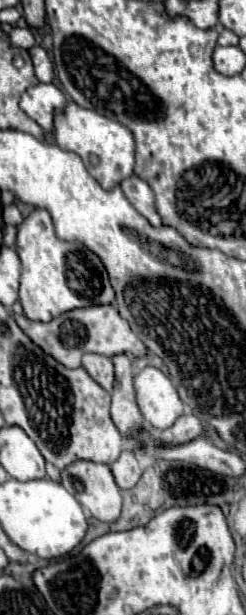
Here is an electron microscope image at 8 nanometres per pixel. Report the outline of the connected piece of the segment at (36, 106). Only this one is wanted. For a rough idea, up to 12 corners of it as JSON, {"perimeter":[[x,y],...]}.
{"perimeter":[[37,84],[21,96],[23,112],[43,130],[67,104],[55,84]]}

